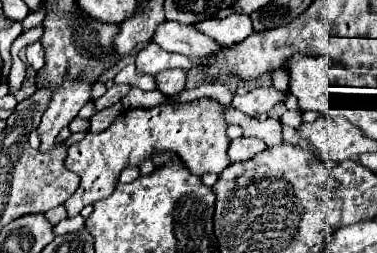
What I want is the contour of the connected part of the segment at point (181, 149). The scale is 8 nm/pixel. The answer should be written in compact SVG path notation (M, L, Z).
M199 98L187 104L161 104L153 108L137 108L121 112L115 122L101 134L87 132L87 136L69 148L65 166L81 176L81 184L75 194L65 202L69 216L77 216L87 204L107 198L119 180L125 166L139 166L143 160L151 158L153 152L169 150L177 154L187 168L203 176L205 172L221 174L229 164L227 148L227 122L223 116L223 106L211 98Z

